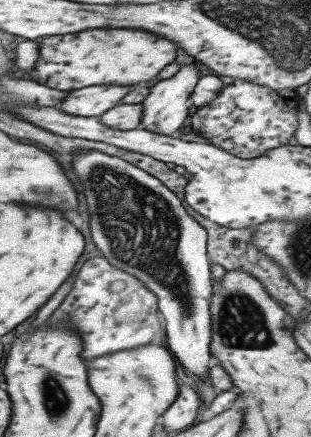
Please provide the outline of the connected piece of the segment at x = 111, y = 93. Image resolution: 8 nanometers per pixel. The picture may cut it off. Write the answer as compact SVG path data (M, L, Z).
M90 86L90 88L80 88L80 90L72 90L68 92L68 96L60 102L60 108L64 114L70 116L82 116L82 118L98 118L102 114L106 114L106 110L118 106L118 102L130 92L130 88L122 88L122 86Z

